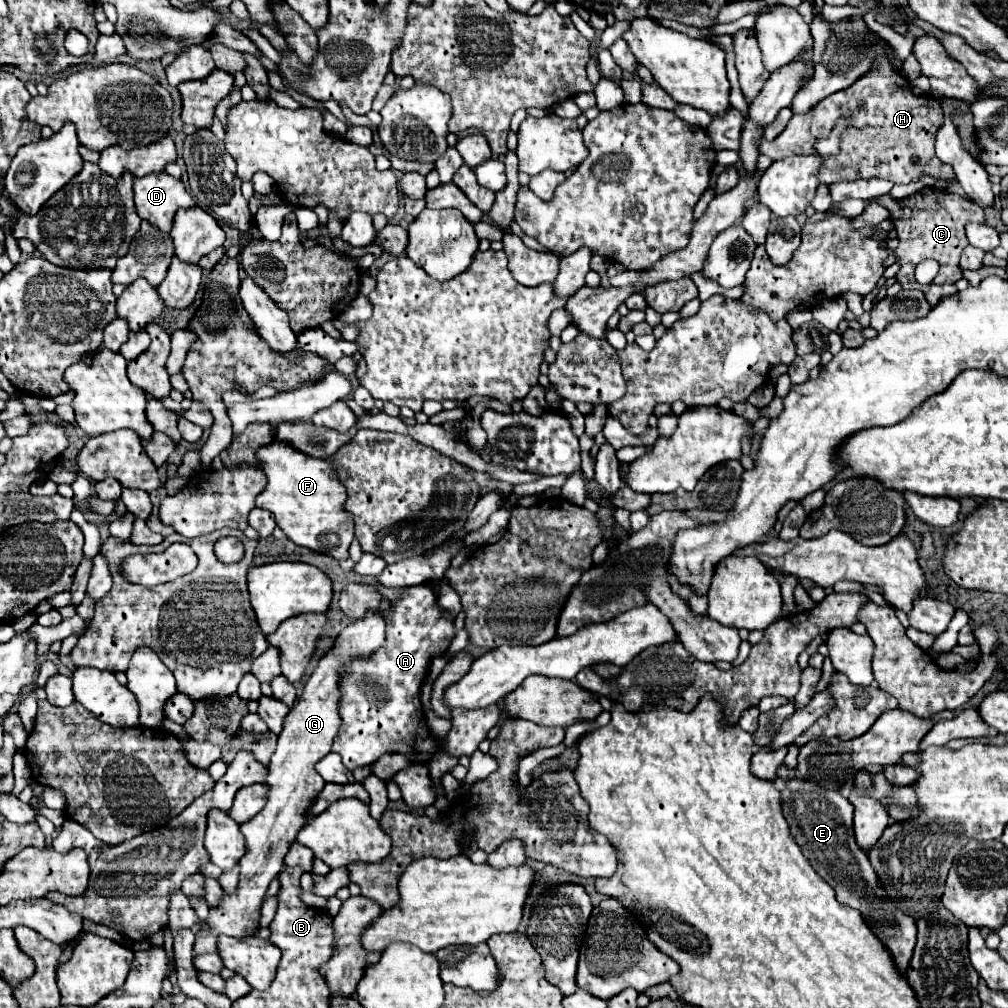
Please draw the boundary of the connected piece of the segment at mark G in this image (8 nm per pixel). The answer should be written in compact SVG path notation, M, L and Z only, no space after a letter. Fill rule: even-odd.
M373 615L373 617L367 617L367 619L359 619L359 621L353 621L353 623L349 623L337 637L335 637L335 641L333 641L333 647L319 659L319 665L317 665L317 669L311 673L311 677L309 677L309 681L305 683L305 689L303 689L303 695L299 697L299 701L293 705L293 709L287 713L287 717L285 717L285 723L283 723L283 731L279 733L279 739L277 739L277 749L275 749L275 753L273 753L273 757L271 757L271 763L269 763L269 775L267 775L267 785L271 787L269 789L269 795L267 795L267 805L251 819L251 821L247 821L247 823L243 823L241 825L241 829L243 829L243 835L245 835L245 843L247 843L247 853L241 857L241 875L239 875L239 889L237 889L237 893L233 893L233 895L223 895L223 901L219 903L219 907L213 907L213 909L209 909L209 917L207 917L207 923L209 923L209 933L197 933L195 935L195 947L193 947L193 955L199 955L199 953L213 953L215 951L215 943L217 943L217 937L219 935L231 935L231 937L239 937L239 939L243 939L243 937L247 937L247 935L251 935L255 929L257 929L257 919L259 919L259 909L261 909L261 903L263 903L263 895L265 895L265 889L269 887L269 883L271 883L271 879L275 879L277 877L277 873L279 873L279 869L283 869L283 857L285 857L285 853L287 853L287 845L295 839L295 833L305 825L305 821L303 821L303 813L307 813L307 801L311 801L311 797L315 797L315 793L319 793L319 789L323 789L323 785L325 785L325 781L323 781L323 777L319 777L319 773L315 771L315 763L321 759L321 757L325 757L325 753L327 751L331 751L331 743L333 743L333 739L335 739L335 735L339 733L339 727L341 727L341 717L339 717L339 701L341 701L341 691L339 691L339 681L341 681L341 671L351 663L351 661L369 661L371 659L371 655L385 643L385 629L387 629L387 621L381 617L381 615Z

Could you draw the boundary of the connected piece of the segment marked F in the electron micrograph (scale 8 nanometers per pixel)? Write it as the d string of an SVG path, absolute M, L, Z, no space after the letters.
M277 441L263 445L255 451L259 469L267 477L267 487L257 497L257 507L267 509L275 515L277 525L287 533L287 537L303 547L319 553L327 553L333 559L347 559L349 545L353 541L353 515L343 509L345 489L341 481L331 473L331 465L323 459L307 457L299 453L287 441Z

